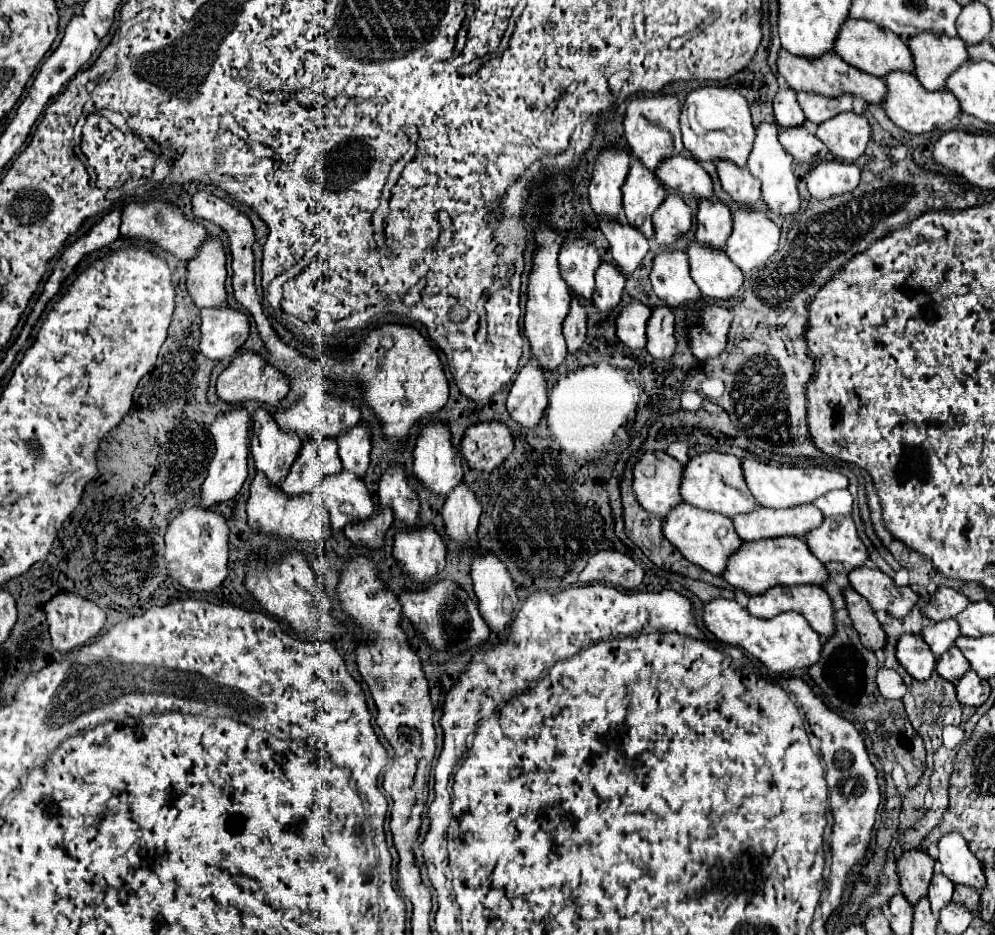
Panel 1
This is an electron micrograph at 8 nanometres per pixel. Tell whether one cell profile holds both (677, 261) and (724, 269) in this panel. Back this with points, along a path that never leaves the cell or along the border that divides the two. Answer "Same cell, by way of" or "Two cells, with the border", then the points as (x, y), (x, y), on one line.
Two cells, with the border (685, 251), (686, 254), (688, 254), (692, 278), (694, 279), (694, 282), (697, 284), (697, 287), (702, 291), (703, 296)

